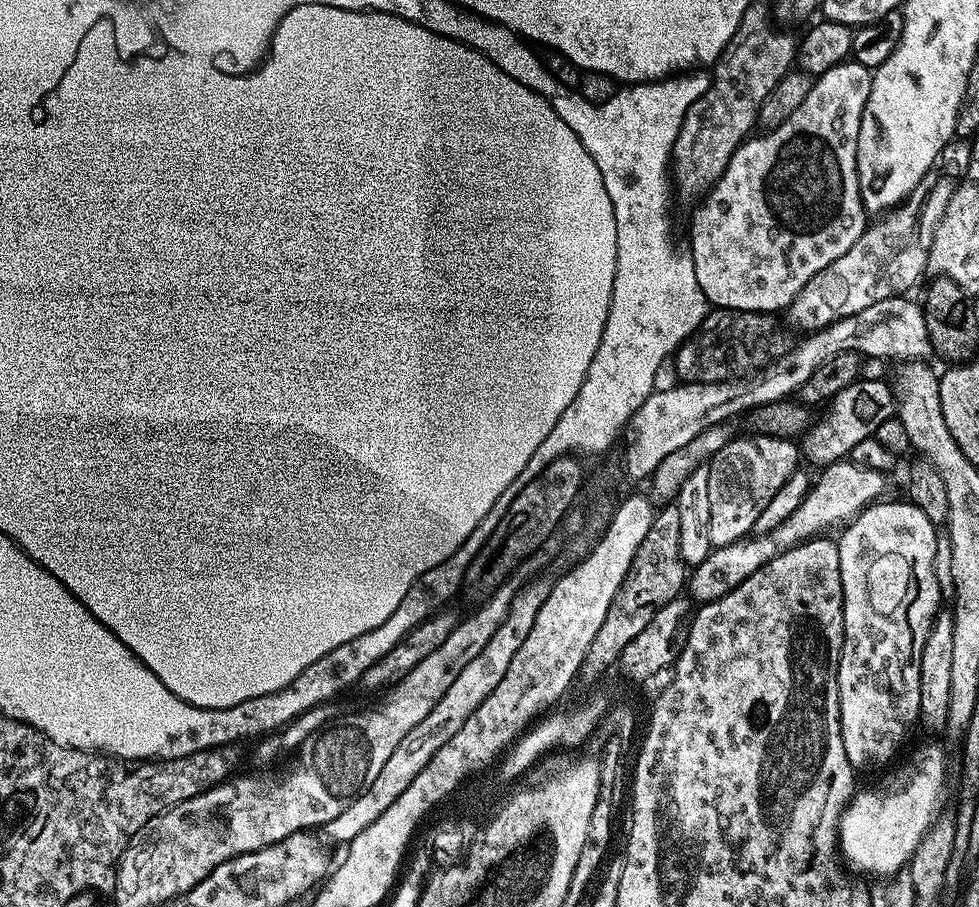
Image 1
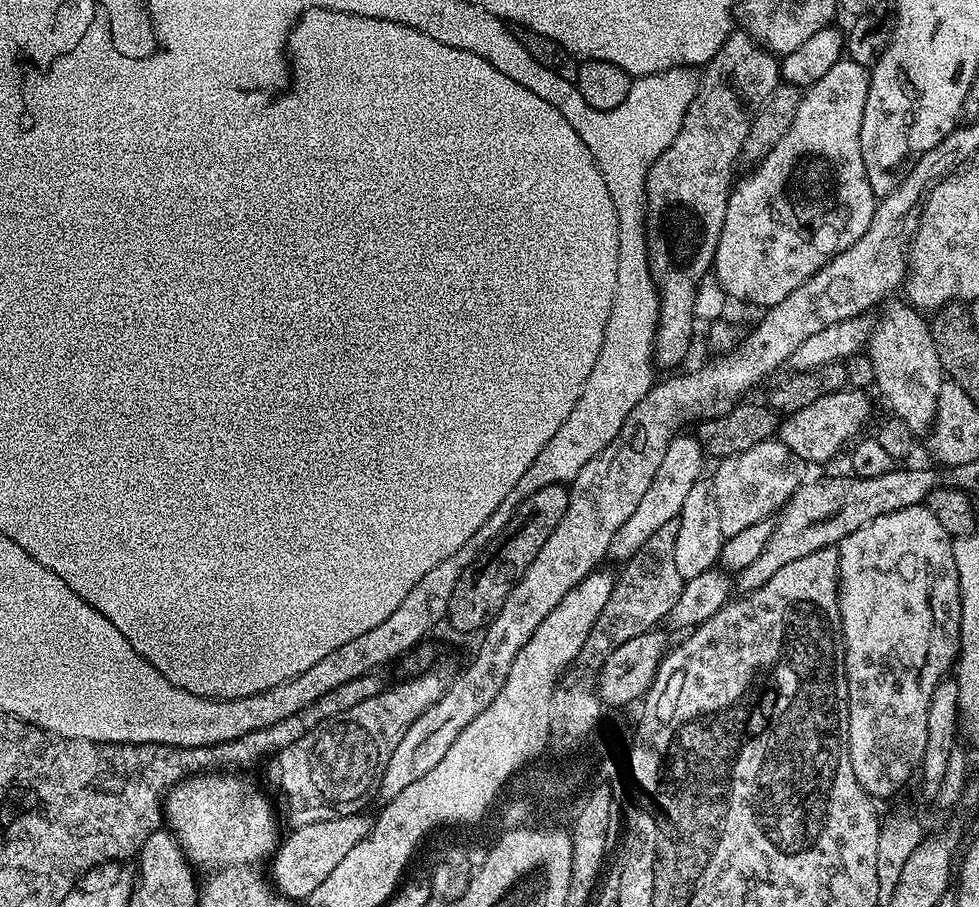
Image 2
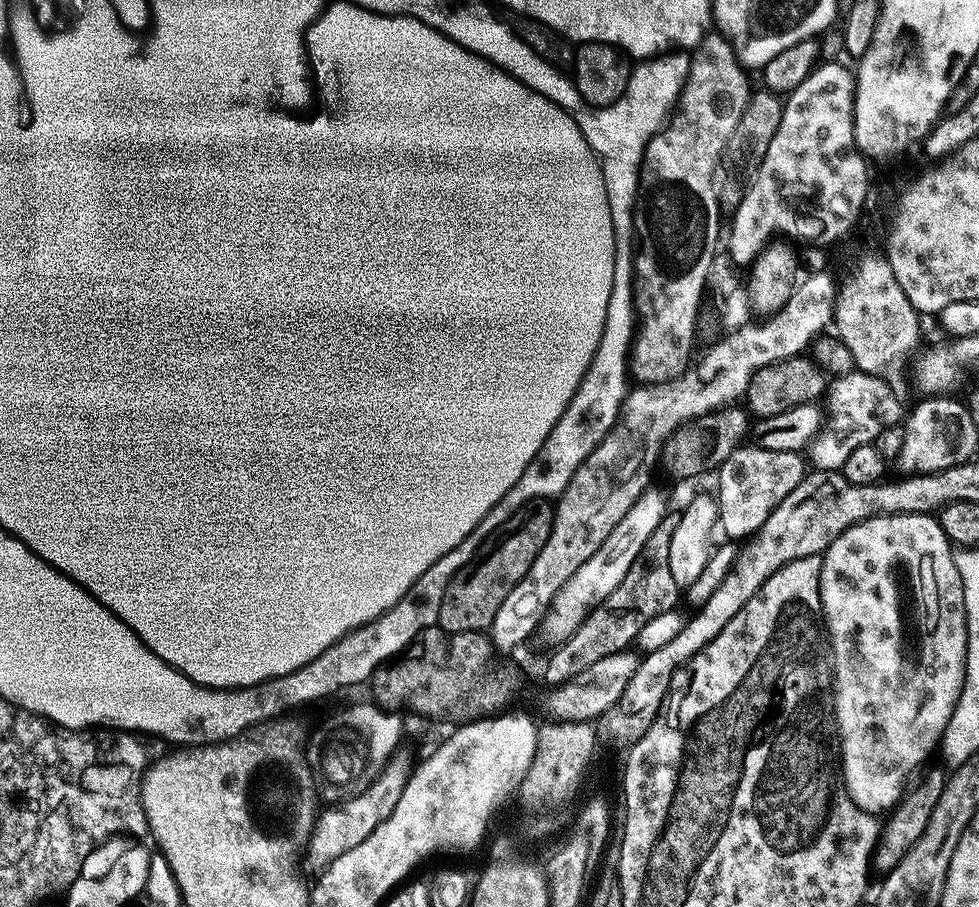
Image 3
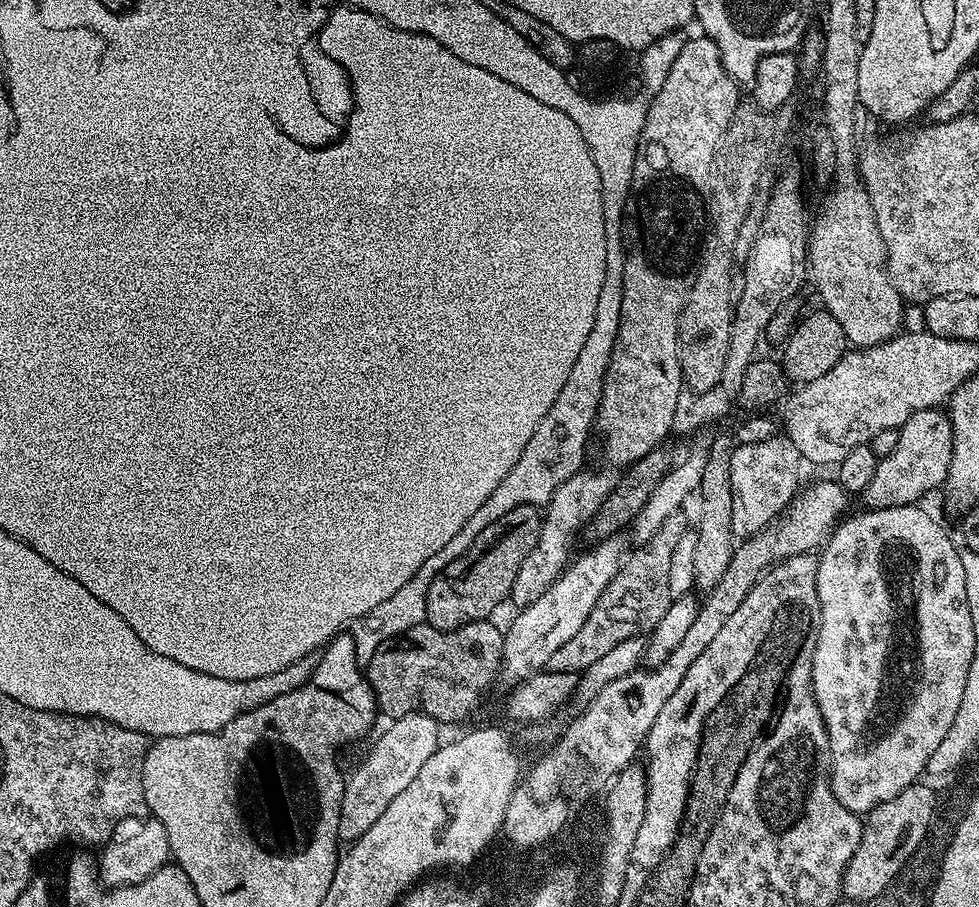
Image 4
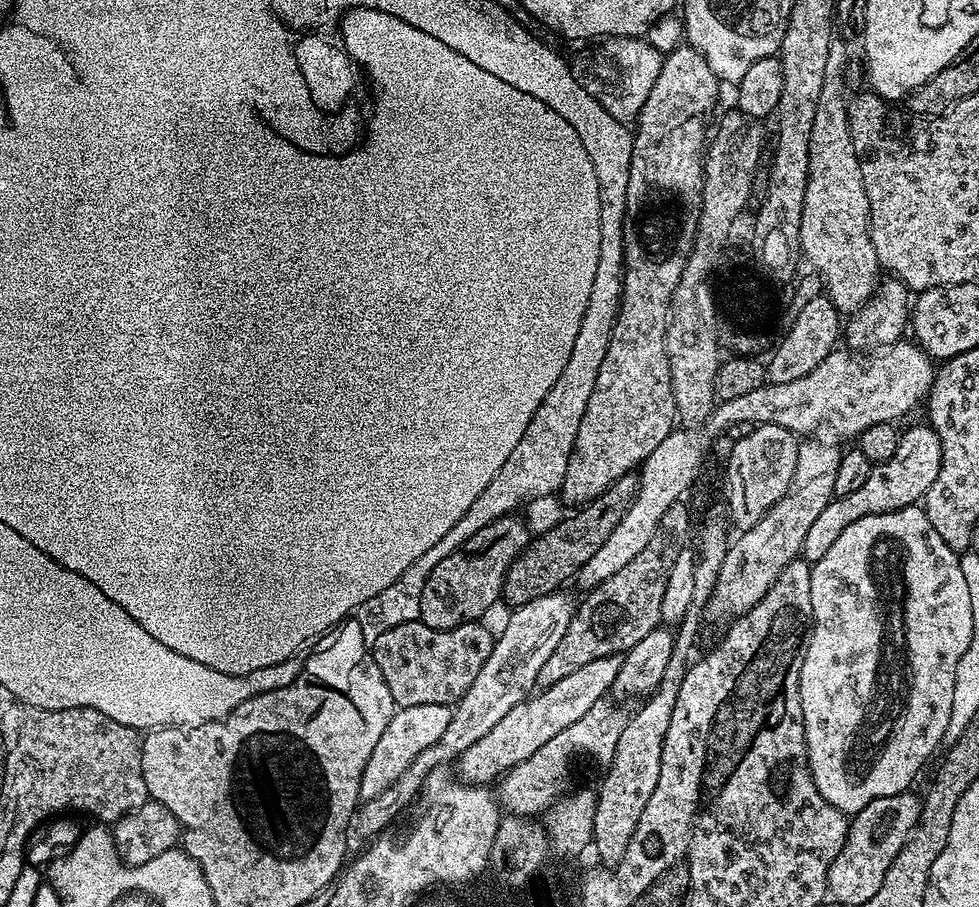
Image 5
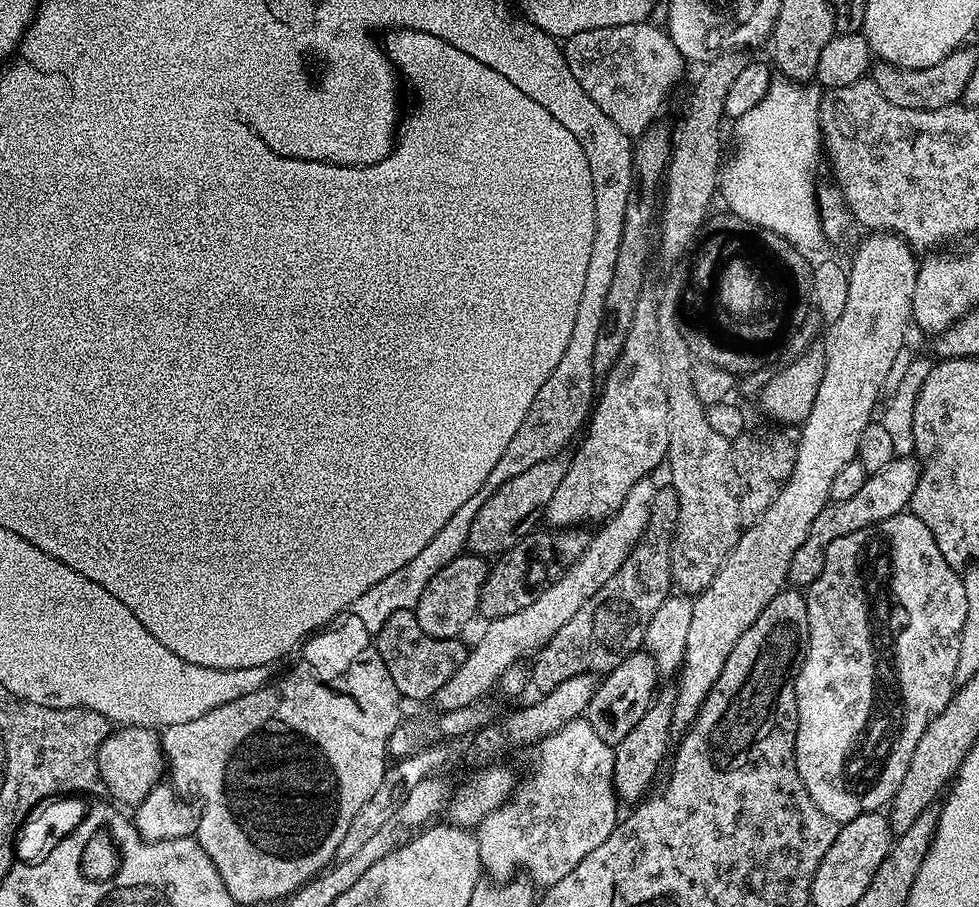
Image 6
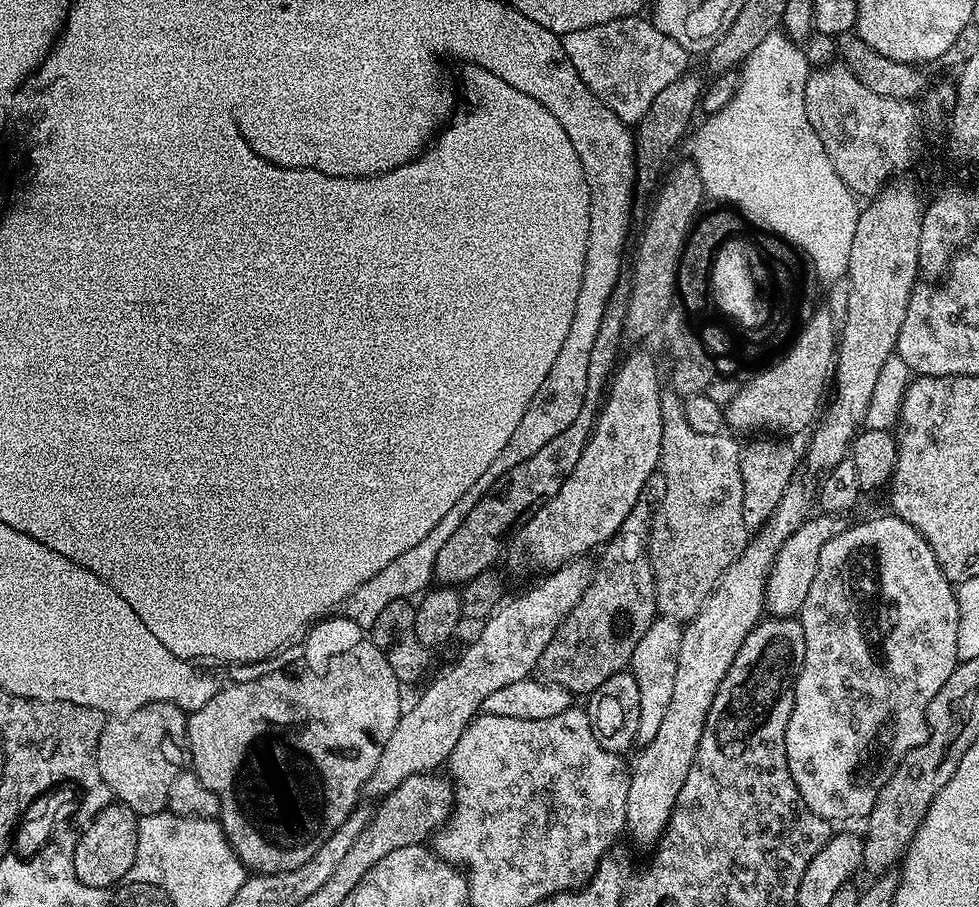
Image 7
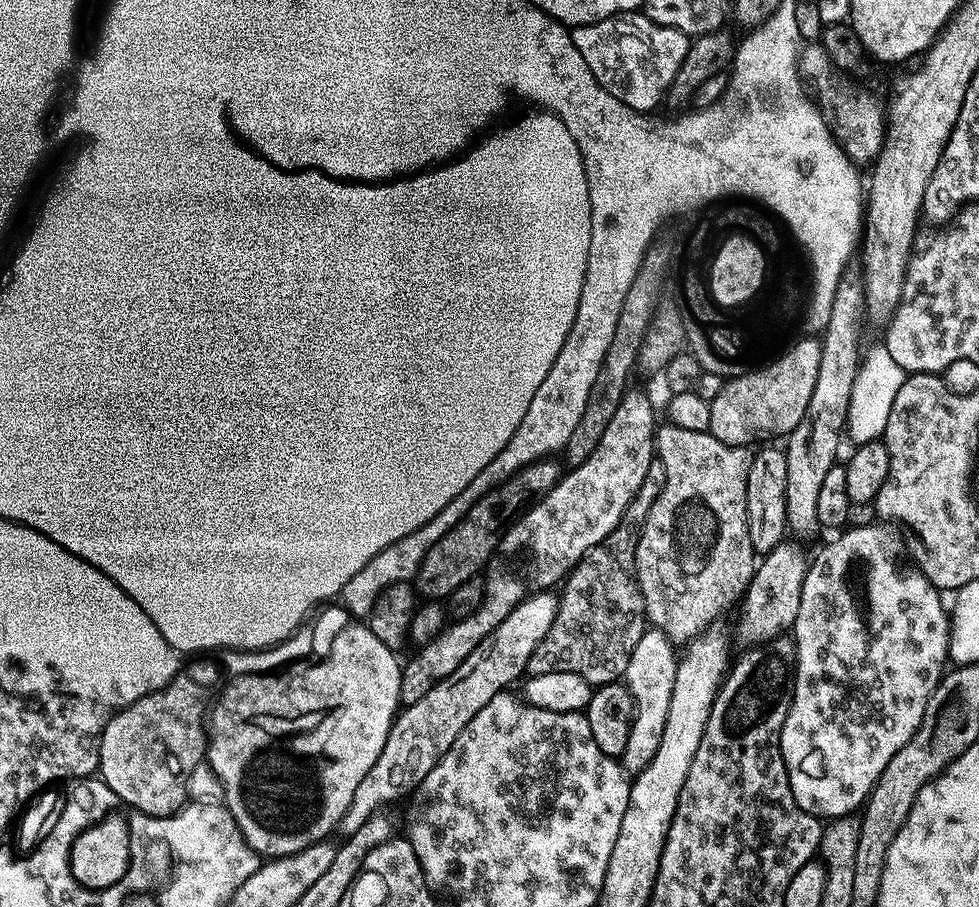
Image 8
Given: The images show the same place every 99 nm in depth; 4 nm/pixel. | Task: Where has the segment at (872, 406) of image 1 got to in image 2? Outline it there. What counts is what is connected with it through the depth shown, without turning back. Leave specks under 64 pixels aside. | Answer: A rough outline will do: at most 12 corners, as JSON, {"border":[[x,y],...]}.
{"border":[[864,390],[826,394],[779,421],[805,465],[861,435]]}

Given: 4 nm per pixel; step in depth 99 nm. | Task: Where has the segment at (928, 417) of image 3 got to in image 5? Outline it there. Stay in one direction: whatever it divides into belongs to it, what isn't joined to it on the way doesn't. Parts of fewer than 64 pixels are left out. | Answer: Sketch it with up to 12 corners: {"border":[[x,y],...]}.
{"border":[[927,423],[903,429],[894,458],[806,530],[820,560],[858,518],[913,507],[938,478],[942,446]]}

